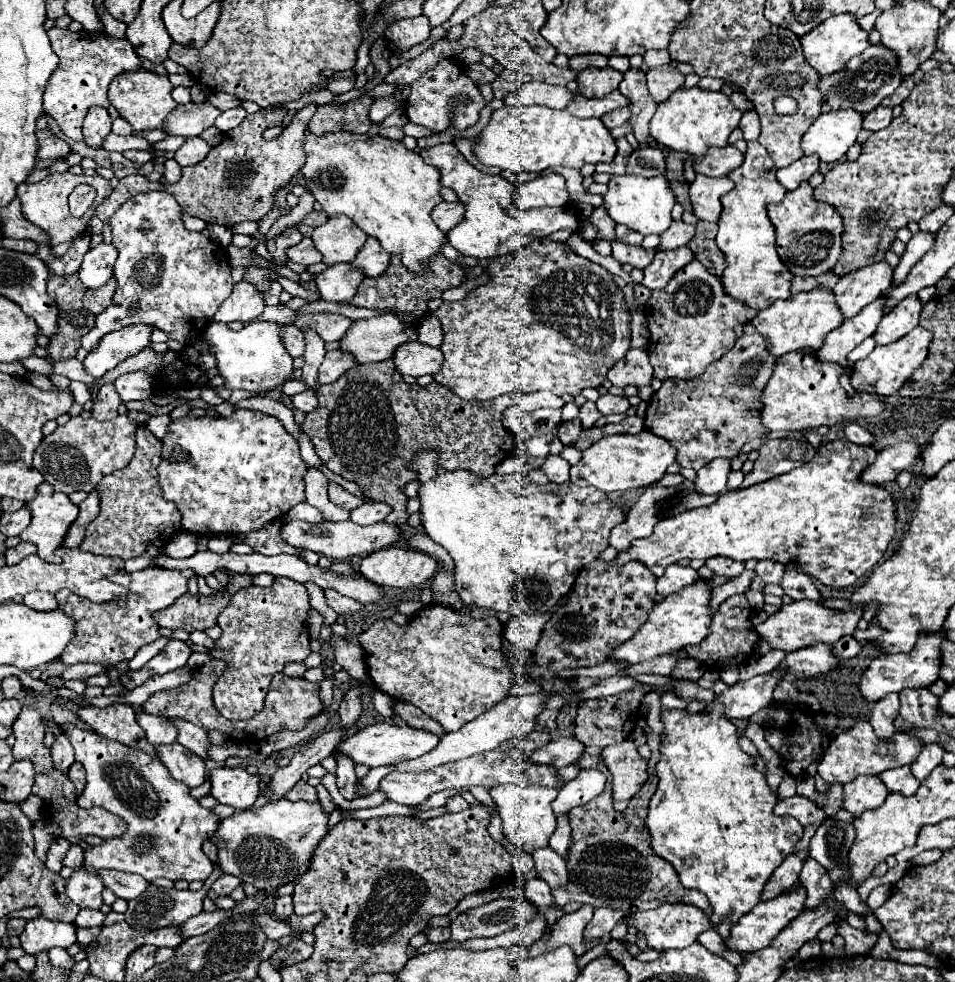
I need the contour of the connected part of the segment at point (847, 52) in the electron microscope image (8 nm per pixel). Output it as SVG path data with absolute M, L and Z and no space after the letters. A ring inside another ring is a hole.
M843 13L839 17L831 17L831 21L823 21L819 29L813 29L811 33L801 37L803 55L811 67L815 67L821 75L833 75L841 71L851 57L861 55L867 47L871 47L869 33L859 27L859 21L851 13Z

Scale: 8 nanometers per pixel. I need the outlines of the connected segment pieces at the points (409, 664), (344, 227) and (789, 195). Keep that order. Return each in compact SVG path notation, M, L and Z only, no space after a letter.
M427 605L403 627L395 625L391 619L381 619L373 623L365 633L359 635L359 643L367 653L367 671L377 689L397 701L403 699L407 703L413 703L431 719L435 719L445 731L459 731L479 713L509 697L509 691L515 685L515 673L507 665L507 657L501 651L503 630L504 626L497 617L471 619L469 615L457 613L451 607Z
M337 215L317 227L311 239L317 251L321 251L323 261L327 265L335 265L339 261L351 261L363 247L367 235L359 231L351 219Z
M803 181L795 191L787 191L785 199L779 205L769 205L769 219L777 231L777 253L785 265L789 265L793 275L809 277L821 275L839 261L843 255L841 233L843 233L843 217L835 207L817 201L813 197L813 187Z

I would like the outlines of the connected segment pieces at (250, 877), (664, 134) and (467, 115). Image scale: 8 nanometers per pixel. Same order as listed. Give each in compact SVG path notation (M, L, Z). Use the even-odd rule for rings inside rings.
M279 799L275 803L267 803L255 811L235 811L231 817L219 823L219 829L211 837L219 849L219 865L225 873L237 875L243 883L251 883L257 889L269 891L277 889L285 883L293 883L309 871L309 863L315 847L327 835L329 829L329 813L323 811L319 801L313 803L291 803L287 799Z
M699 87L691 89L679 89L675 91L667 101L657 105L657 111L649 123L649 131L655 141L661 145L687 153L693 159L701 159L707 155L711 147L725 147L731 131L739 125L741 111L735 109L729 101L729 97L721 91L701 91Z
M443 57L433 69L423 73L423 77L413 81L409 87L411 87L411 93L407 95L407 101L405 101L407 105L405 113L409 121L427 127L433 133L443 133L447 129L465 131L477 123L479 111L485 107L485 99L481 97L477 83L471 81L471 77L467 75L467 67L453 59ZM459 95L463 95L465 99L461 103L449 105L449 101L457 99Z

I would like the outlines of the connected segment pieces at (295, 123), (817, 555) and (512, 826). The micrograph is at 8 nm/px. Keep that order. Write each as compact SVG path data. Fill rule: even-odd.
M273 105L273 107L265 107L261 111L257 111L253 114L248 114L240 125L237 125L235 129L223 133L223 141L213 147L209 151L209 157L201 161L201 165L193 165L193 167L185 167L183 169L183 177L177 181L177 183L153 183L149 179L145 179L143 175L129 175L129 177L123 177L119 179L117 187L113 189L111 197L107 197L107 201L103 201L97 209L97 217L107 223L111 219L111 215L125 203L129 201L133 195L137 193L147 193L147 191L167 191L167 193L173 193L175 199L183 205L185 213L187 215L193 215L193 217L199 217L203 219L205 223L217 223L217 225L225 225L225 227L233 227L241 221L261 221L273 207L275 207L275 193L279 189L283 189L303 167L303 133L307 129L307 123L309 119L313 117L317 105L309 105L309 107L303 107L301 111L295 113L293 121L283 129L283 133L273 139L273 141L265 141L263 139L263 131L269 129L269 127L275 127L275 125L281 125L283 117L287 115L287 109L283 105Z
M847 439L823 443L817 449L817 455L807 465L783 477L775 477L747 489L727 491L713 505L697 507L673 517L663 517L649 537L635 539L631 549L619 553L615 561L643 561L655 573L655 577L661 577L669 565L677 563L683 557L709 559L715 555L723 555L735 561L769 559L783 565L795 563L801 571L815 577L827 587L851 587L859 577L863 577L881 561L887 545L895 535L897 525L893 495L881 485L861 481L861 473L871 465L871 461L875 461L875 457L877 451L873 447L855 445Z
M497 785L489 791L493 801L499 807L499 815L503 819L503 833L505 837L519 849L533 853L535 849L547 847L549 837L555 831L557 815L551 809L551 801L557 797L555 789L543 789L543 787L515 787L515 785Z

